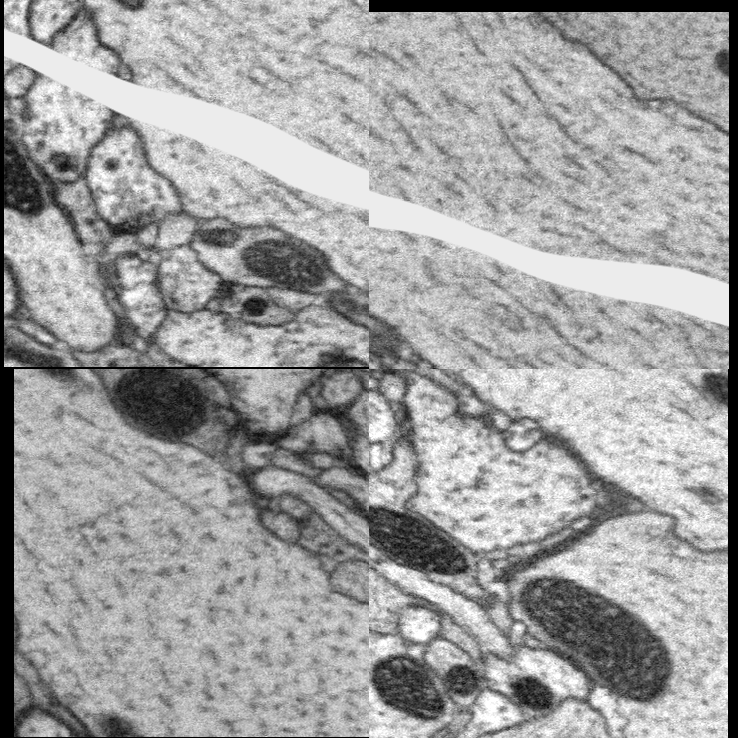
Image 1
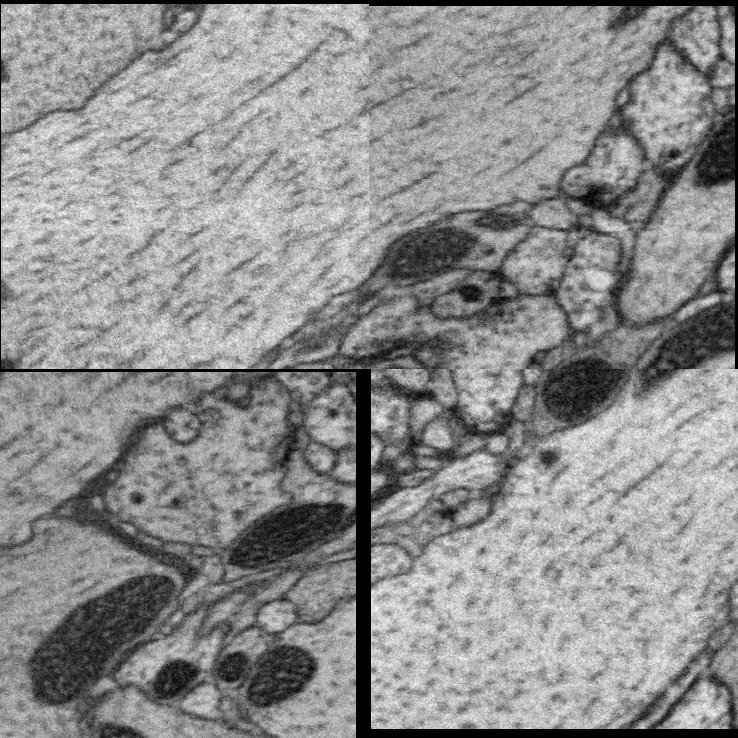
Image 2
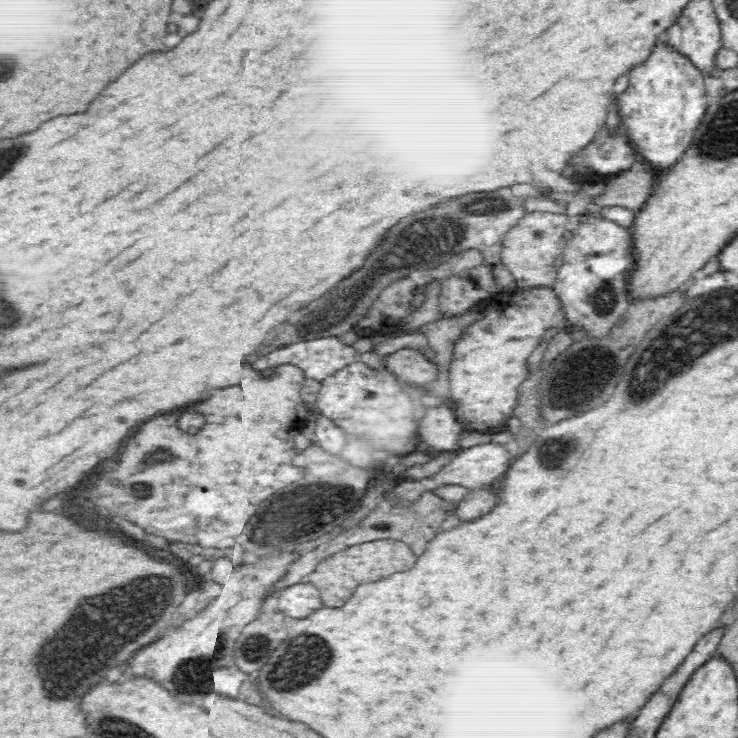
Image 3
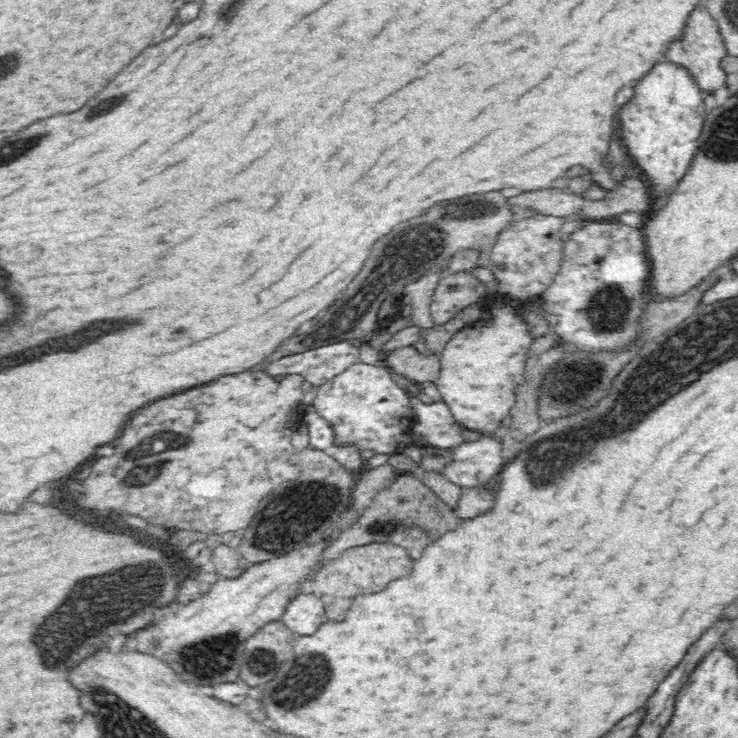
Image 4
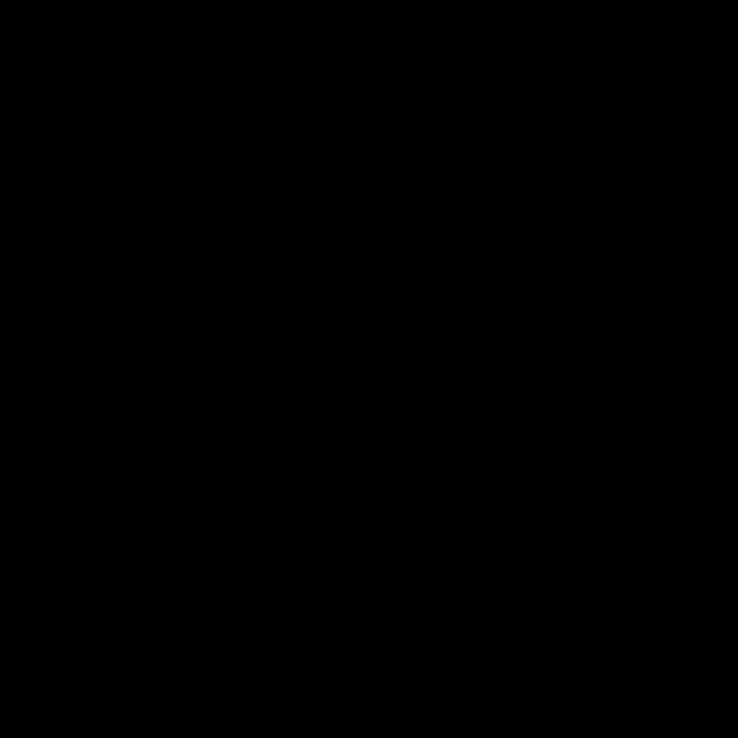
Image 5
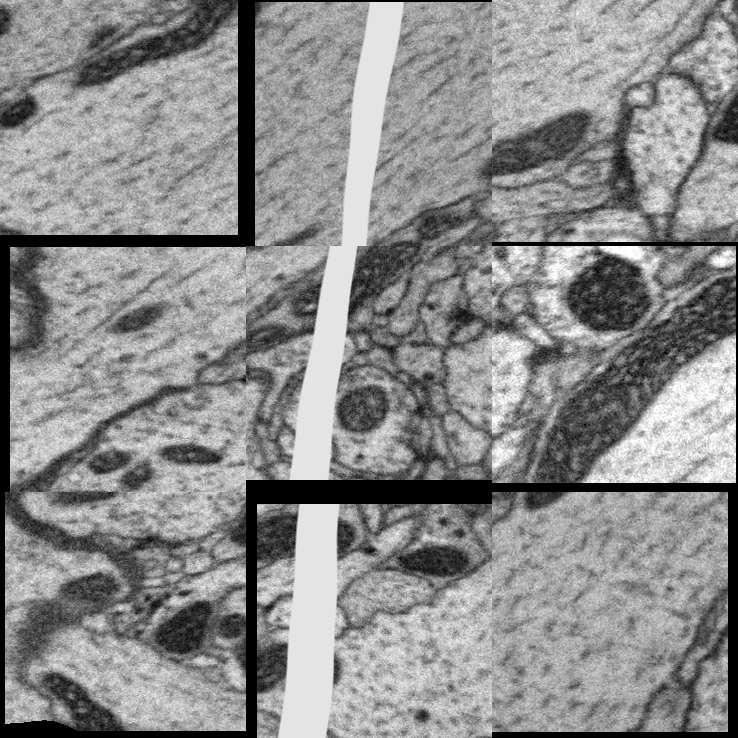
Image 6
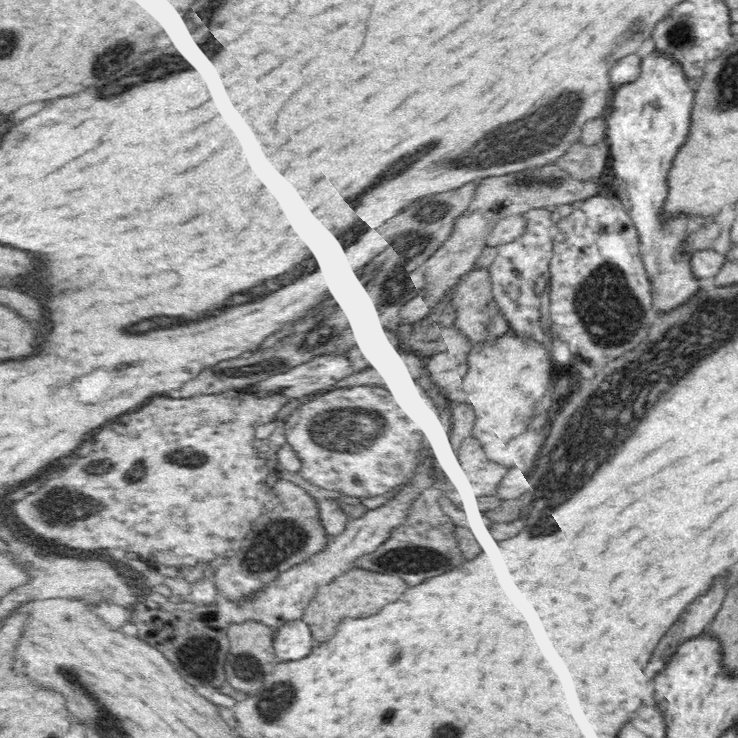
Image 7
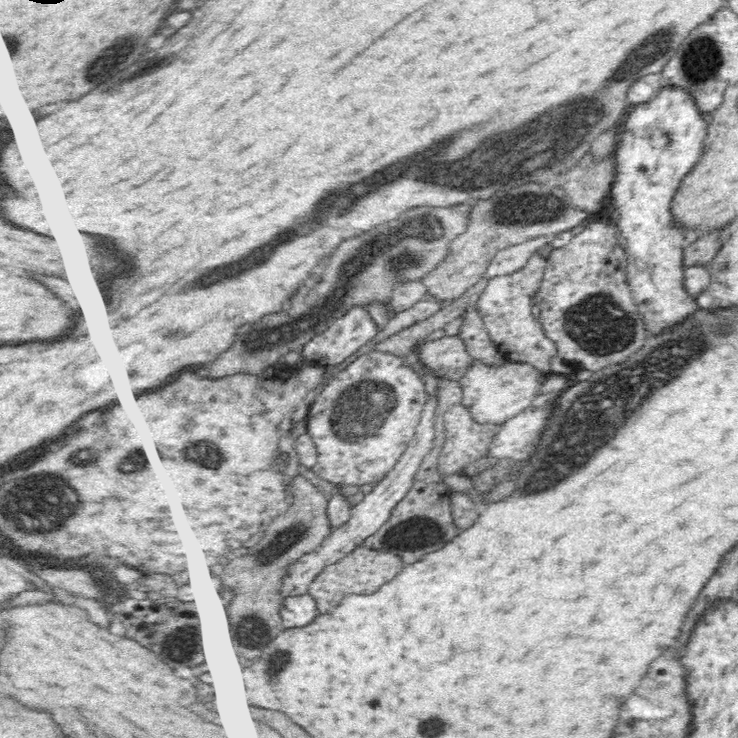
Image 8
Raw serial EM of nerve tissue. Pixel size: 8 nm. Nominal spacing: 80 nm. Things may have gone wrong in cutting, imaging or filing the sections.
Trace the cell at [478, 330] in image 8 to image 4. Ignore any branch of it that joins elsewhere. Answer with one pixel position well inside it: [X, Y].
[457, 291]

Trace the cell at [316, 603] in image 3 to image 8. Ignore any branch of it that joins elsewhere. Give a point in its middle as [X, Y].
[296, 612]

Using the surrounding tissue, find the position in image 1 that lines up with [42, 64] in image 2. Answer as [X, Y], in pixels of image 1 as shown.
[679, 49]

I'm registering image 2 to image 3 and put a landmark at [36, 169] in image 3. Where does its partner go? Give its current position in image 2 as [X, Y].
[27, 158]

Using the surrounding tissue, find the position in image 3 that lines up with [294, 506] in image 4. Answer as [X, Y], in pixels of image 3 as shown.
[293, 507]

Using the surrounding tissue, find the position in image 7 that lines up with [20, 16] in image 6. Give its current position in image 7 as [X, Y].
[27, 42]

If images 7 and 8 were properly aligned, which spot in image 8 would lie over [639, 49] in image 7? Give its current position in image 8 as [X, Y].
[660, 70]

